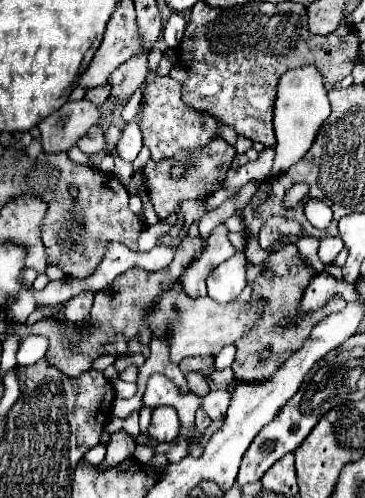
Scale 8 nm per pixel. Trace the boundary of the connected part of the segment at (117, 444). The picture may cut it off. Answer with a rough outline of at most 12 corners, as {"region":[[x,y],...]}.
{"region":[[126,431],[112,435],[106,457],[98,465],[118,467],[134,455],[134,439]]}

